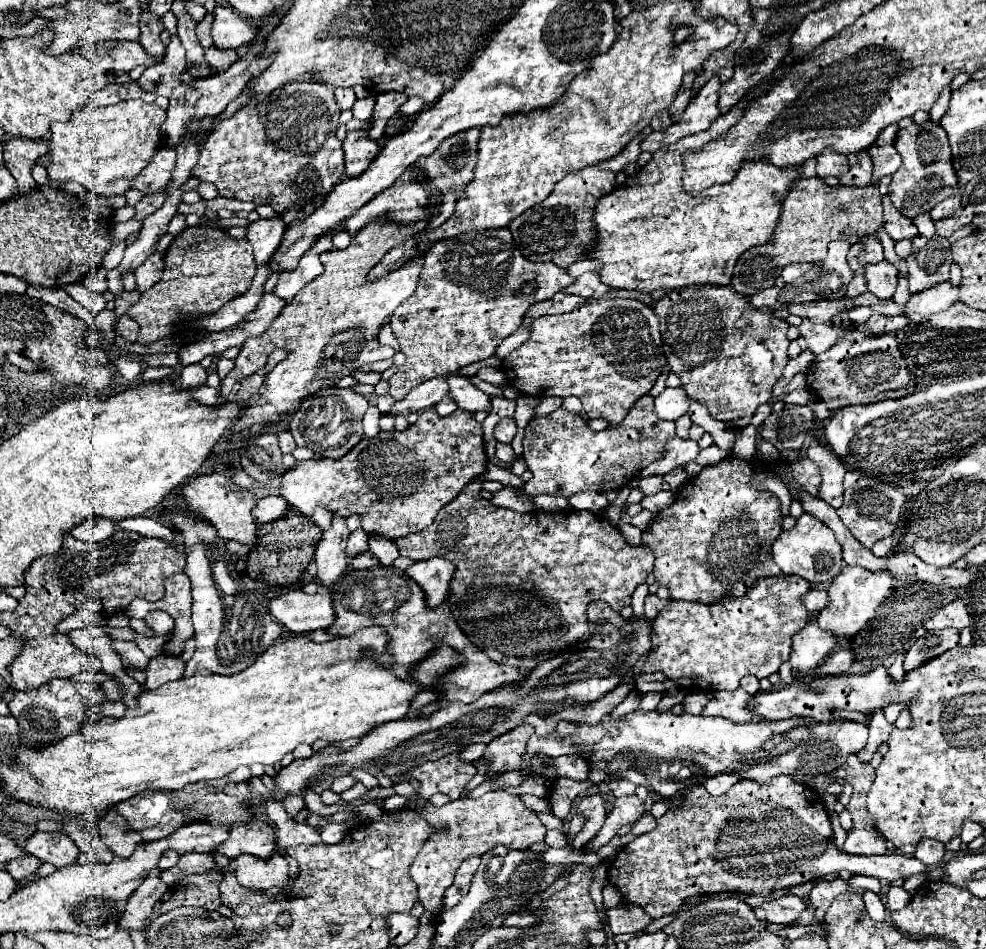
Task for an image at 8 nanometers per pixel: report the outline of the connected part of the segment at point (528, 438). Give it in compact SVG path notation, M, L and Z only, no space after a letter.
M643 396L633 404L623 424L593 432L579 414L557 408L555 412L531 418L525 426L523 456L533 478L523 486L527 496L573 496L577 492L609 492L621 490L639 472L659 458L663 440L675 436L675 424L659 420L653 414L653 398Z

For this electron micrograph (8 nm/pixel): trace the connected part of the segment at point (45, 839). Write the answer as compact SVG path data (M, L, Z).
M35 832L25 842L25 850L53 866L69 866L79 854L79 848L61 832Z

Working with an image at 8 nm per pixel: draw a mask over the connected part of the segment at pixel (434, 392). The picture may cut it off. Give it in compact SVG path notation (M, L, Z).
M437 376L433 380L427 380L423 384L419 384L419 388L411 390L403 400L395 402L395 406L391 408L391 414L411 414L411 412L419 412L425 408L435 406L437 402L441 402L443 398L449 396L449 376Z

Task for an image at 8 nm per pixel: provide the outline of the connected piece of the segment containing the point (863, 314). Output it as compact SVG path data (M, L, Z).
M855 306L855 308L849 310L849 320L855 322L855 324L859 324L859 322L867 322L871 314L873 314L873 310L871 310L869 306Z

